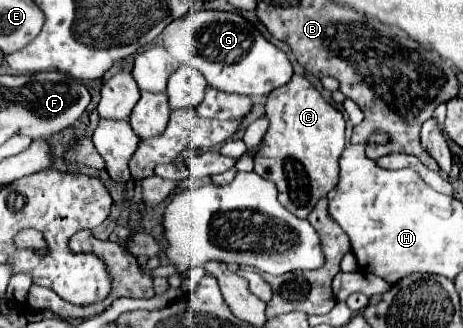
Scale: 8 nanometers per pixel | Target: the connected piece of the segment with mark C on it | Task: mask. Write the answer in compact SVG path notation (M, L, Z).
M293 75L287 85L279 87L279 89L273 89L273 91L269 93L267 103L265 103L265 117L269 119L269 129L267 129L267 133L265 133L265 137L263 137L261 149L259 149L257 155L255 155L255 173L261 175L263 179L269 179L269 181L275 183L275 187L277 187L277 191L279 191L279 203L281 203L285 209L289 209L289 213L297 215L299 219L307 219L309 211L315 207L315 203L319 201L319 197L327 195L327 193L337 185L337 181L339 181L339 157L341 157L341 153L343 153L343 149L345 149L345 117L343 117L343 113L341 113L339 109L335 109L331 103L327 103L327 101L321 97L321 93L319 93L303 75Z

